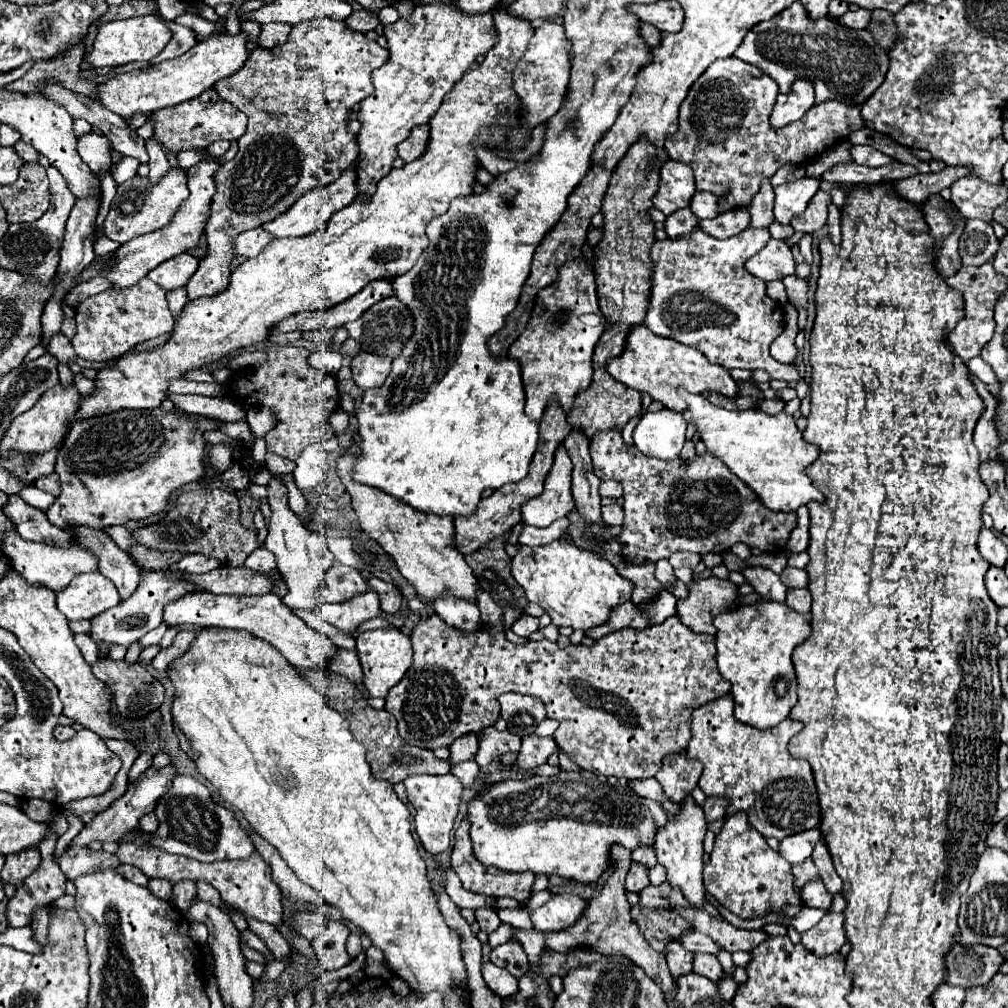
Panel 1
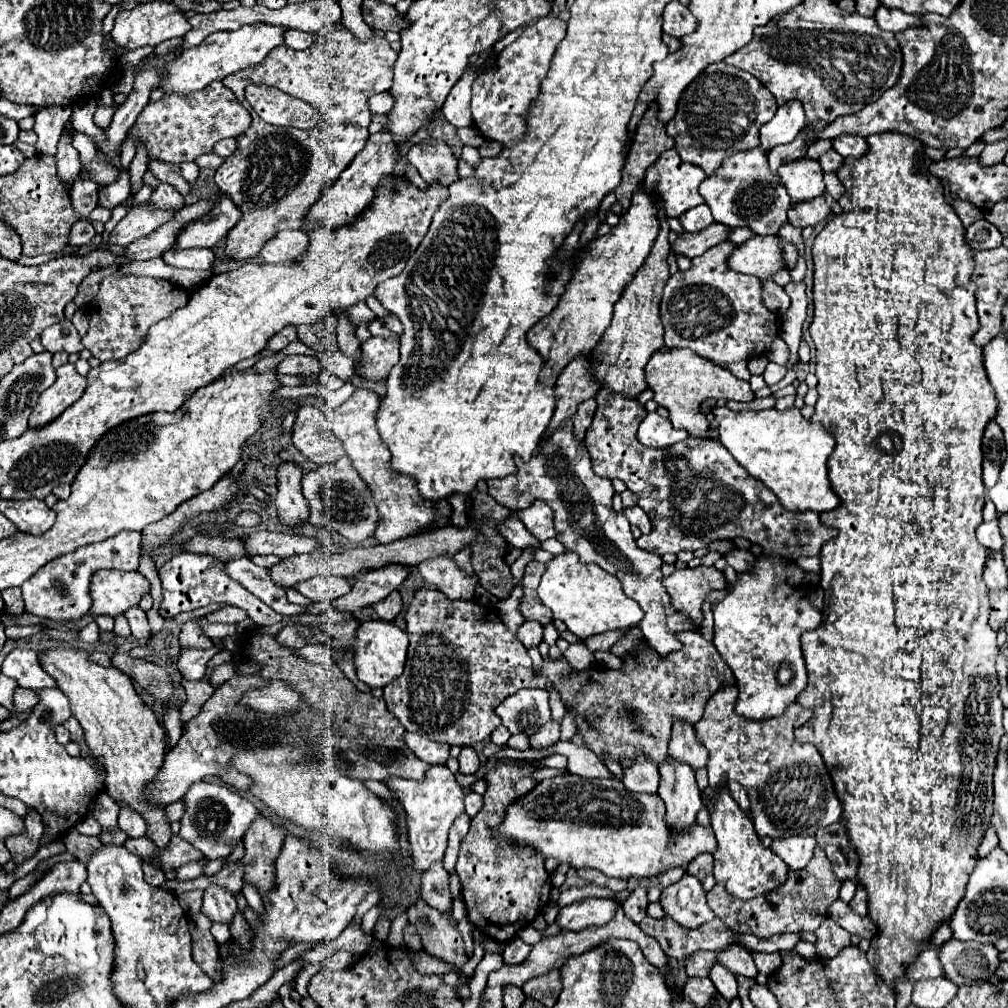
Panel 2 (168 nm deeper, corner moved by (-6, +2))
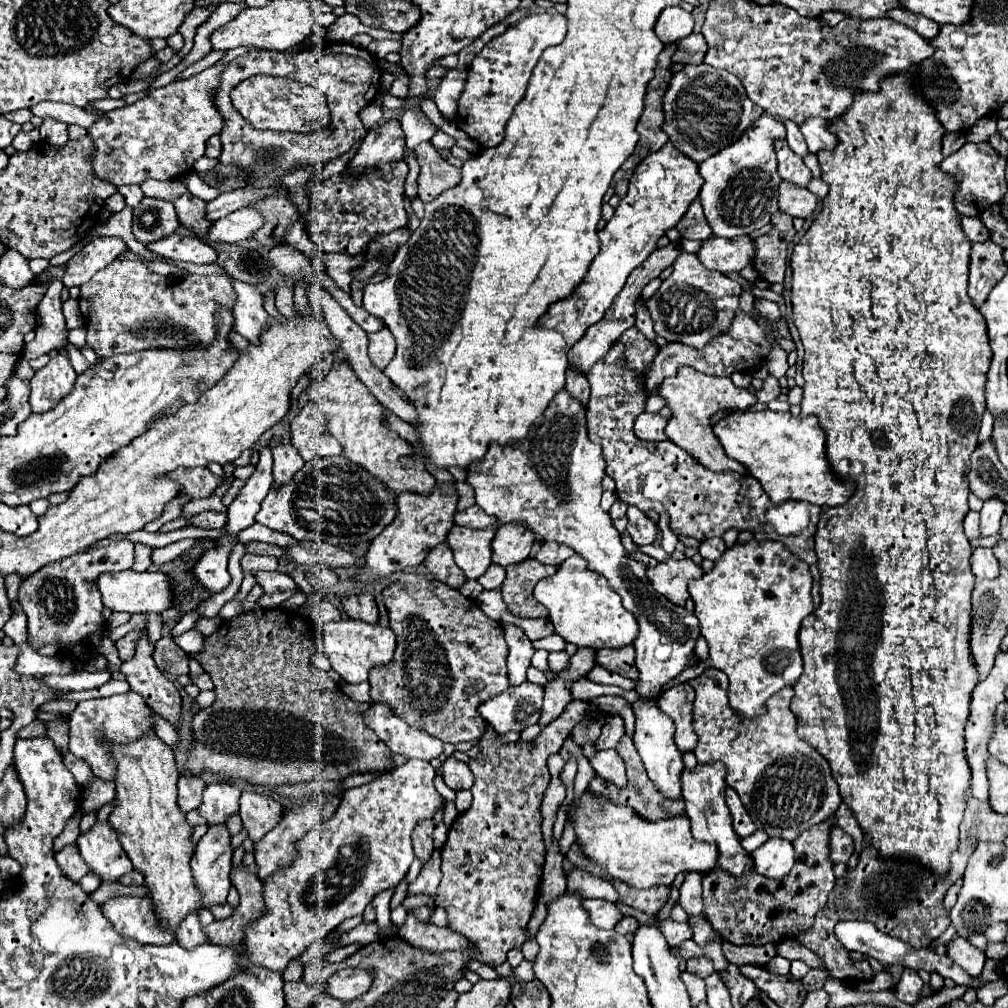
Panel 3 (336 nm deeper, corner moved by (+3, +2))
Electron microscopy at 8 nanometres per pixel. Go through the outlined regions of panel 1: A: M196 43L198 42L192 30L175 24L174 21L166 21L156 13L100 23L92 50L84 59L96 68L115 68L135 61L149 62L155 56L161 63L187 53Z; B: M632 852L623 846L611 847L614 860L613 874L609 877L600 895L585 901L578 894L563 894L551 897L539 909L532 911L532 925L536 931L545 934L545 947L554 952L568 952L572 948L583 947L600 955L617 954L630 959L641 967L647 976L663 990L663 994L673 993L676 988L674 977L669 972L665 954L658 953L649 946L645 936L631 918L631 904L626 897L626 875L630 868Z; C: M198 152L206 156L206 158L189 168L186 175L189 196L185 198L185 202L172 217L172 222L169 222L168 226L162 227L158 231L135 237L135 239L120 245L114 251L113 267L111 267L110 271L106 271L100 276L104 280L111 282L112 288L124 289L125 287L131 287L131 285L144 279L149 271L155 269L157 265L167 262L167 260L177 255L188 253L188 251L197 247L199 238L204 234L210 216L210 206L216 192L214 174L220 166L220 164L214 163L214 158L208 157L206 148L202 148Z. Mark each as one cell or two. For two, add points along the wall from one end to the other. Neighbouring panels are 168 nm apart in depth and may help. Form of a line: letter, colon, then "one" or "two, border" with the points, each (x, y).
A: two, border (166, 21), (166, 26), (172, 35), (157, 55)
B: two, border (588, 901), (581, 916), (571, 926), (563, 930), (548, 931), (545, 934)
C: one

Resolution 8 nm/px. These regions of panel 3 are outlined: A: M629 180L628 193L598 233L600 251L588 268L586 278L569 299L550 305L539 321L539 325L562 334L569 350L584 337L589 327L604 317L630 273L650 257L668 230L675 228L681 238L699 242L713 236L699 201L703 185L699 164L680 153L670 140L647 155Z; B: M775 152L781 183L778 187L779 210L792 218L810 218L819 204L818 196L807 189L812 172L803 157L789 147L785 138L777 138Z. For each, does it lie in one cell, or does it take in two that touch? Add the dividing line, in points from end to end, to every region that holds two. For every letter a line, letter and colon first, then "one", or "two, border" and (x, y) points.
A: two, border (698, 198), (689, 205), (675, 227)
B: two, border (781, 180), (785, 179), (805, 187)

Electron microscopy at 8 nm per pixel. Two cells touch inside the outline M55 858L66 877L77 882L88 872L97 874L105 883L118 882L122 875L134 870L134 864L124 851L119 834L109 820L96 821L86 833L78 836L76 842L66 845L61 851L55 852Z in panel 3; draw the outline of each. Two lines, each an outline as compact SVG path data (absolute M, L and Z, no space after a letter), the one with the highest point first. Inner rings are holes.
M109 820L96 821L86 833L78 836L76 843L82 858L90 866L90 872L105 883L118 882L122 875L134 870L134 864Z
M76 842L66 845L61 851L55 852L55 858L62 872L73 881L79 882L79 879L90 872L90 866L82 858Z

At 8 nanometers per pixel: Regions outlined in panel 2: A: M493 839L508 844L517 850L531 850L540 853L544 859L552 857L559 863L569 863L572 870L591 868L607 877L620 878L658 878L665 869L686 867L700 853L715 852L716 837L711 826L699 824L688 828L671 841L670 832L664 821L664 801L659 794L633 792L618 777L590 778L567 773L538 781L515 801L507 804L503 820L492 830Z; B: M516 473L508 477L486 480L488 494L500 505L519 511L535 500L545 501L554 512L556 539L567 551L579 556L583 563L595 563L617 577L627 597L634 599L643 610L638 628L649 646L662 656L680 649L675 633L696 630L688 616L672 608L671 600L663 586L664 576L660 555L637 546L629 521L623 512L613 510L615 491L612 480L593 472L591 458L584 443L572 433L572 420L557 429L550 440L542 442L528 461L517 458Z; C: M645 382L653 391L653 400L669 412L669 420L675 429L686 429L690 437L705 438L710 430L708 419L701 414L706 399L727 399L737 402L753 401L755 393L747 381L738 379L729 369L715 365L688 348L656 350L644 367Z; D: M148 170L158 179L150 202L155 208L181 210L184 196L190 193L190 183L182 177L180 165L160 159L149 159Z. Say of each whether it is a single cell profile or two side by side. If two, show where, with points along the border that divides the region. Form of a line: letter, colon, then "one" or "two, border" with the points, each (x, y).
A: one
B: one
C: one
D: two, border (158, 181), (169, 182), (183, 196)

